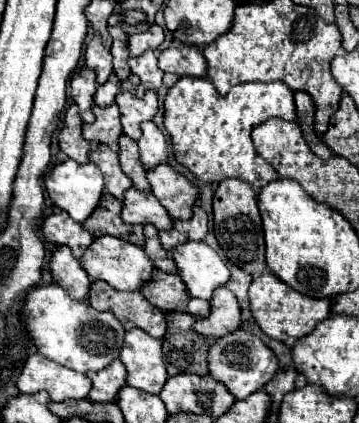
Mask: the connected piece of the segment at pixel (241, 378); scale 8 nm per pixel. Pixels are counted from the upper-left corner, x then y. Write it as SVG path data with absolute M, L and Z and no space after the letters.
M235 330L215 340L209 350L209 376L221 382L237 400L247 398L249 394L261 390L277 372L275 354L253 334L245 330Z

